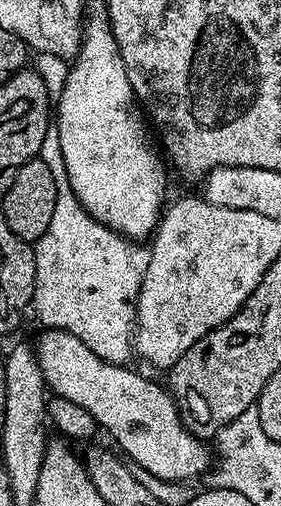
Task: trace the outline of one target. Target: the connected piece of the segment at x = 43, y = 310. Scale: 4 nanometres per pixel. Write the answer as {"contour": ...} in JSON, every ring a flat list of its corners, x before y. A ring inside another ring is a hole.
{"contour":[[49,126,46,138,42,138,42,146,38,159,50,166,50,174,54,174,56,183,56,201,54,202,54,218,50,218,50,226,46,226,46,234,35,241,36,284,33,287,31,307,36,308,36,316,44,323,45,329,57,328,63,332,74,334,98,358,111,364,129,363,128,355,134,352,134,329,136,326,136,299,140,293,140,284,144,281,145,249,140,249,139,243,133,242,127,236,107,228,98,222,78,202,68,185,66,166,62,158,62,146,56,141,55,127]]}

